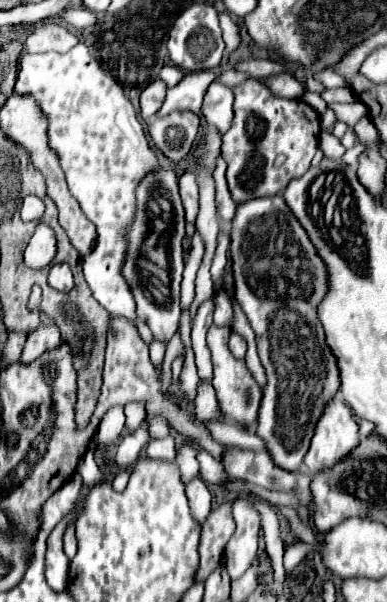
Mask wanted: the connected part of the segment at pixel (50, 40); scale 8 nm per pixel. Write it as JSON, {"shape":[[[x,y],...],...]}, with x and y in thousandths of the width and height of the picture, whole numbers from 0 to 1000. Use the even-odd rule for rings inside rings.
{"shape":[[[106,35],[75,51],[59,71],[70,88],[127,88],[127,85],[173,88],[183,78],[204,71],[204,65],[194,65],[189,55],[178,55],[168,45],[147,38]]]}

